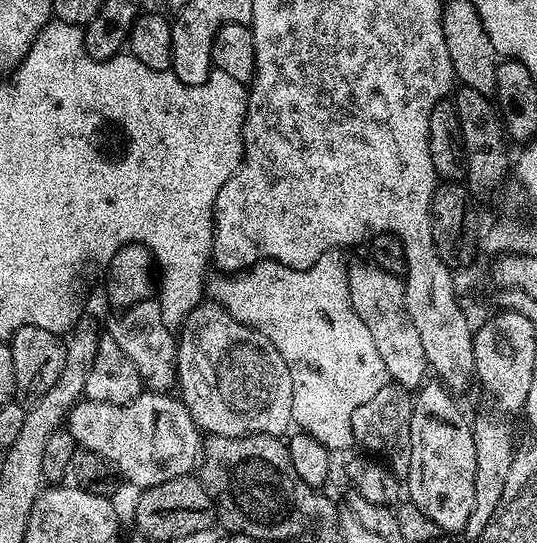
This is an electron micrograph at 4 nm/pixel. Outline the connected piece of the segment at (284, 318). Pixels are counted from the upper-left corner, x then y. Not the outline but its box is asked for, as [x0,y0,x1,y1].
[213,257,389,451]

